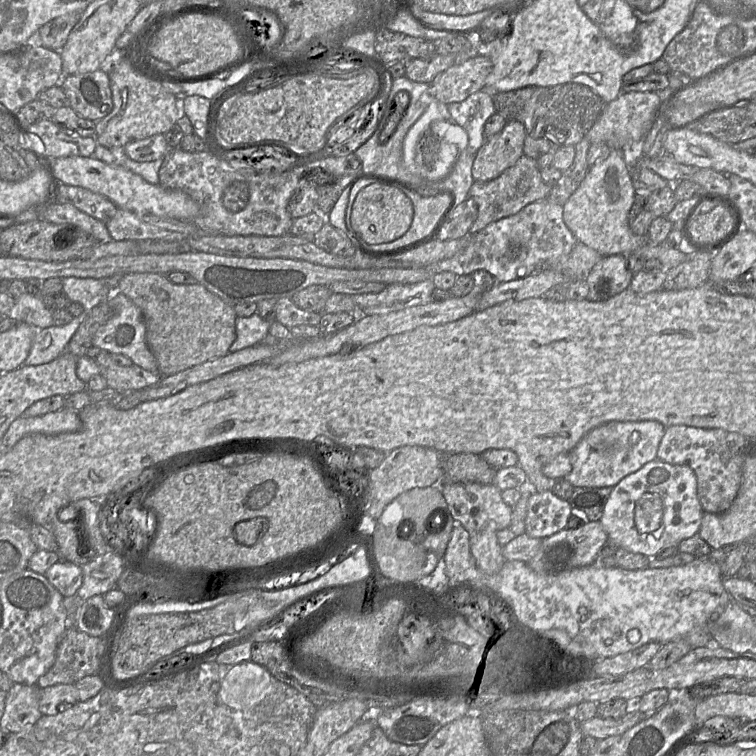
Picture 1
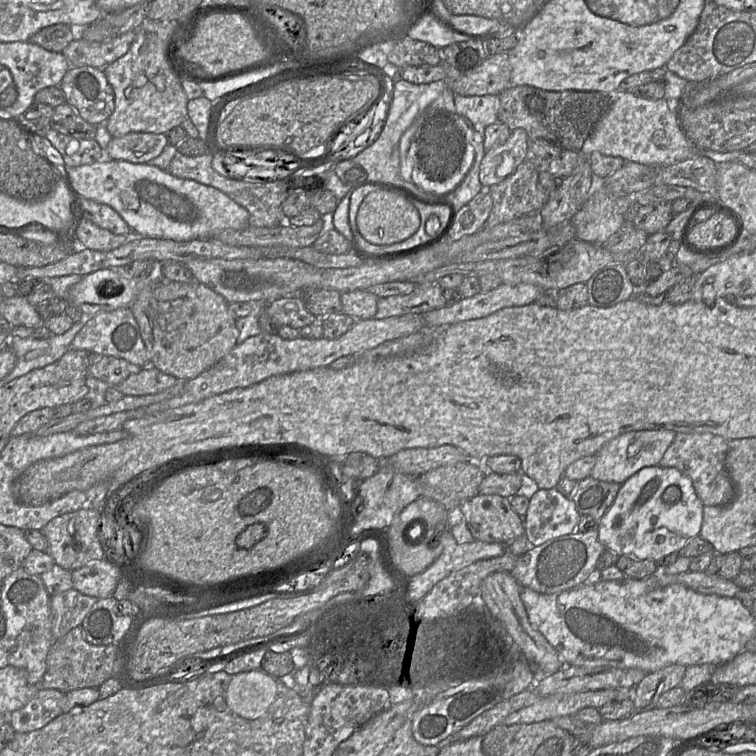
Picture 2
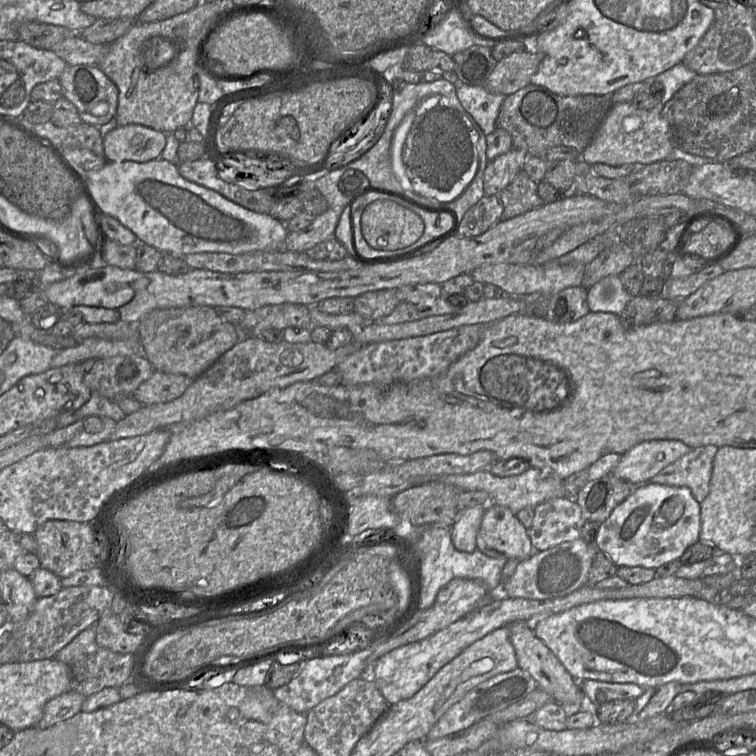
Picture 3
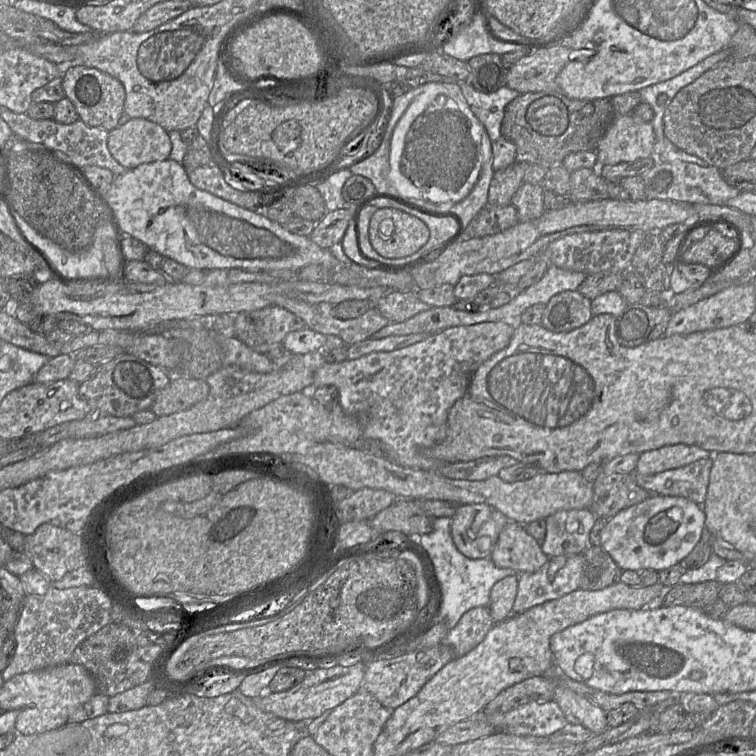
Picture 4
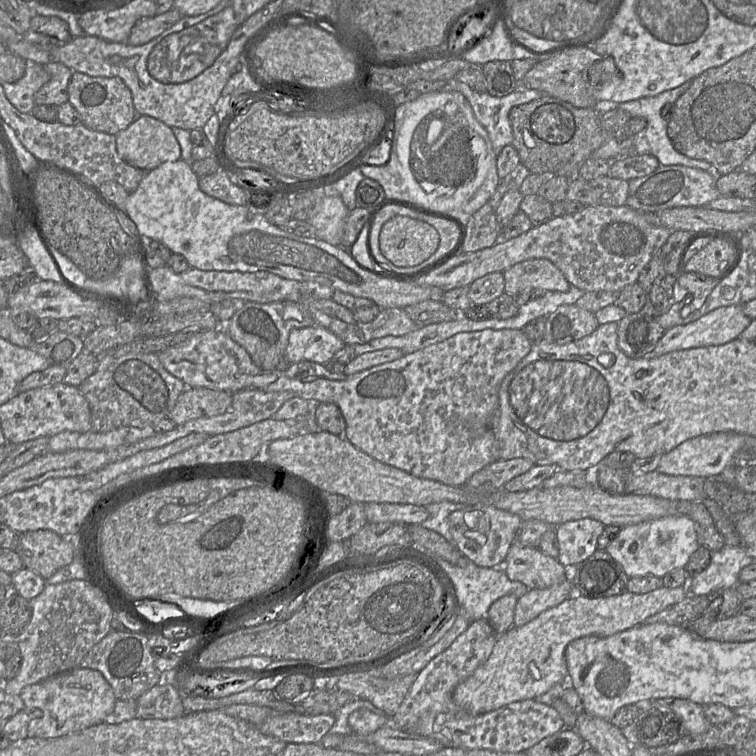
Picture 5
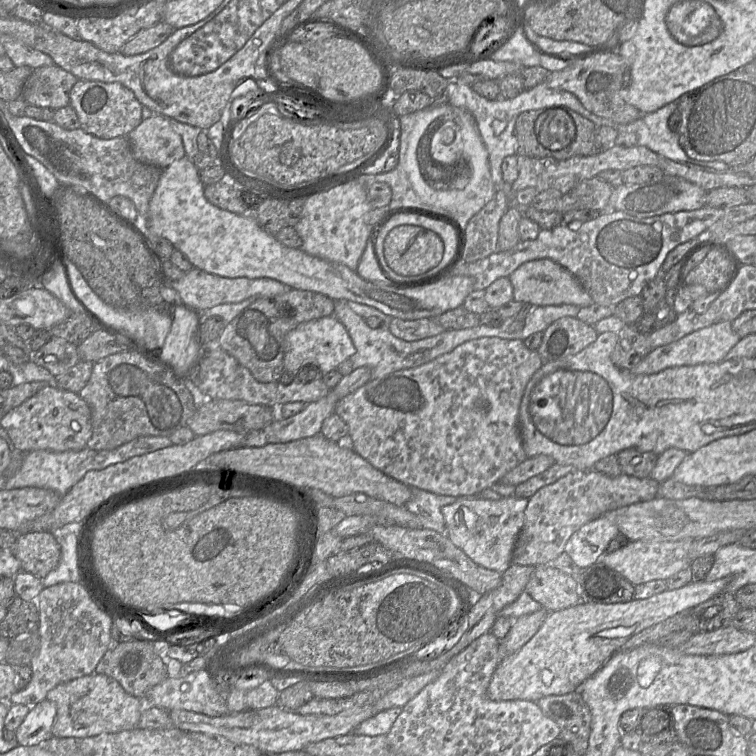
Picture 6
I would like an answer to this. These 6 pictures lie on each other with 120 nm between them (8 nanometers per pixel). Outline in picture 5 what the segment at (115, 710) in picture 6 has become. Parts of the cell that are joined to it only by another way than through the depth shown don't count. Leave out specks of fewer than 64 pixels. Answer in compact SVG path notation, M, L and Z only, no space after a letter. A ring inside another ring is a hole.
M77 667L42 682L26 686L22 689L19 698L26 708L37 708L42 711L42 716L31 720L28 725L28 737L40 738L58 738L107 722L111 719L117 701L112 687L104 676L96 670L84 667Z

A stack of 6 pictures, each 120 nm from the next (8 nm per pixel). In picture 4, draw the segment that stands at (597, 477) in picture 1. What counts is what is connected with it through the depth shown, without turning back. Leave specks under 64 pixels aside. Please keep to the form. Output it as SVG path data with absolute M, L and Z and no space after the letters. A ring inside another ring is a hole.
M682 443L666 445L639 454L635 473L653 475L686 466L711 455L709 451L694 445Z

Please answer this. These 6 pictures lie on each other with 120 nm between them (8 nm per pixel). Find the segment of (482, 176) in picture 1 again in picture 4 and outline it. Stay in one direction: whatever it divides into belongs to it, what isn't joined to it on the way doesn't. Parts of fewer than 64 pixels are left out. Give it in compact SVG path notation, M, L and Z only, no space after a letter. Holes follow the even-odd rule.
M515 162L504 170L495 171L488 191L488 204L506 206L523 183L526 164Z

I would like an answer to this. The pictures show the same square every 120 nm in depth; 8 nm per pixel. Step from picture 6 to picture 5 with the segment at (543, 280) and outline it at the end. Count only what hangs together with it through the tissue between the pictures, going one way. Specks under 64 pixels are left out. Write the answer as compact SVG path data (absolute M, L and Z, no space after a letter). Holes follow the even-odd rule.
M546 258L517 263L503 275L505 292L512 296L532 289L567 292L571 287L561 270Z

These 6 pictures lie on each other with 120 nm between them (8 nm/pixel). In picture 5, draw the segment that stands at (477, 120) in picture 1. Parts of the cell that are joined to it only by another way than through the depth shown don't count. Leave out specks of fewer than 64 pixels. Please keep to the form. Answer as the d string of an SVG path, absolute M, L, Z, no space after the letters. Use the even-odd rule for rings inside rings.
M456 78L448 80L447 83L442 91L456 91L467 99L476 119L487 131L496 156L513 141L509 119L511 109L546 95L519 82L515 91L503 97L495 97L488 92L478 92Z

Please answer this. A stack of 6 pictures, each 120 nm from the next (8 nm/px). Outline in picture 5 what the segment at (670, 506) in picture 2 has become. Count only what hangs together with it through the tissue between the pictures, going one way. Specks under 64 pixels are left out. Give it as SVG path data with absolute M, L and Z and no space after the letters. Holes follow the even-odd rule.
M673 515L622 527L606 552L618 562L628 577L657 576L684 568L699 547L694 521L686 515Z

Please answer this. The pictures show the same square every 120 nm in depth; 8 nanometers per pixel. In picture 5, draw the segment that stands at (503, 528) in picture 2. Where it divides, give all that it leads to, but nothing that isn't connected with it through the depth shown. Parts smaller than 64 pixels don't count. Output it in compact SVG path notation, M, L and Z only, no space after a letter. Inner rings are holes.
M517 540L512 544L501 569L510 580L521 582L529 589L557 585L570 579L571 572L539 547L524 546Z

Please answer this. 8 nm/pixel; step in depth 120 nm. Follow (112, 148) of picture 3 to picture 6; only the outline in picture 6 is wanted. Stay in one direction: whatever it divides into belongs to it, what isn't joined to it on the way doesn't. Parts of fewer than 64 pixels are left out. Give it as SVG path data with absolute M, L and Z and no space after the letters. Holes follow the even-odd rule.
M161 115L142 120L126 137L138 160L160 169L167 168L185 156L181 136Z

